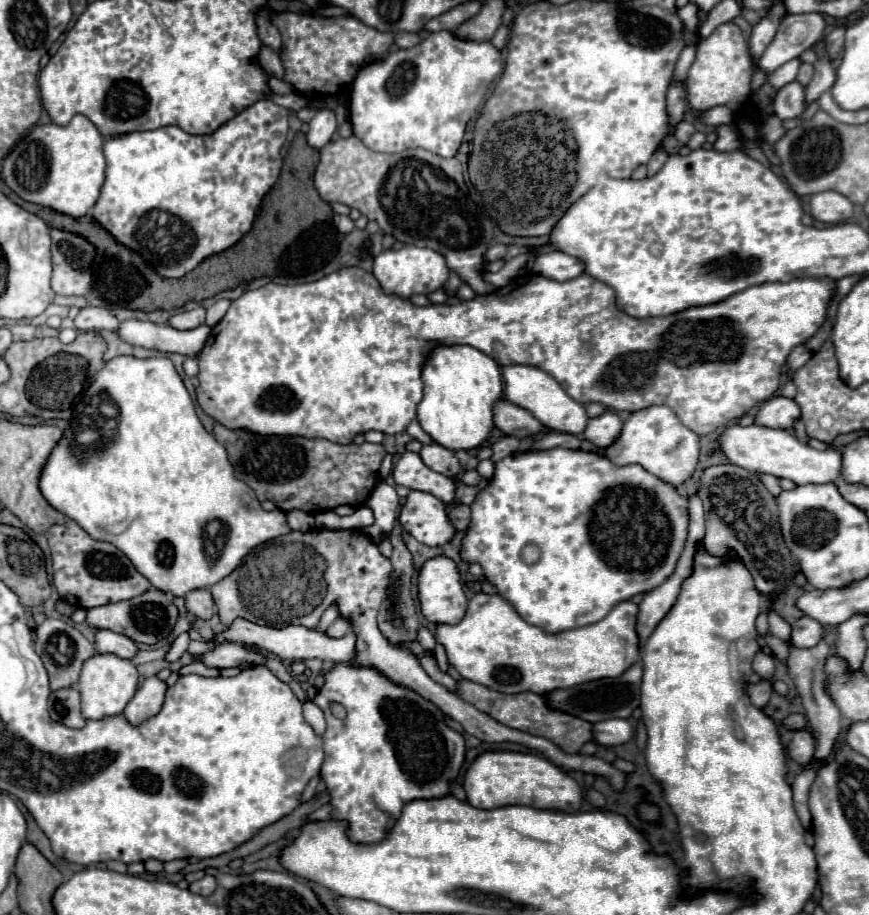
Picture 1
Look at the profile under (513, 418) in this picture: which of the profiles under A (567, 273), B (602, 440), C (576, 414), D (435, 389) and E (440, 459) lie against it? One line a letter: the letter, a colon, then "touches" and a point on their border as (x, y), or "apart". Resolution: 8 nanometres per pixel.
A: apart
B: apart
C: touches (526, 410)
D: touches (493, 414)
E: apart

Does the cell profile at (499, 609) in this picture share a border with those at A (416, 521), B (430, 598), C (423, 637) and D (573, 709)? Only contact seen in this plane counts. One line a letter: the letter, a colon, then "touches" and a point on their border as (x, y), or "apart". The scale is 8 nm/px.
A: apart
B: touches (457, 622)
C: touches (434, 637)
D: touches (590, 680)

